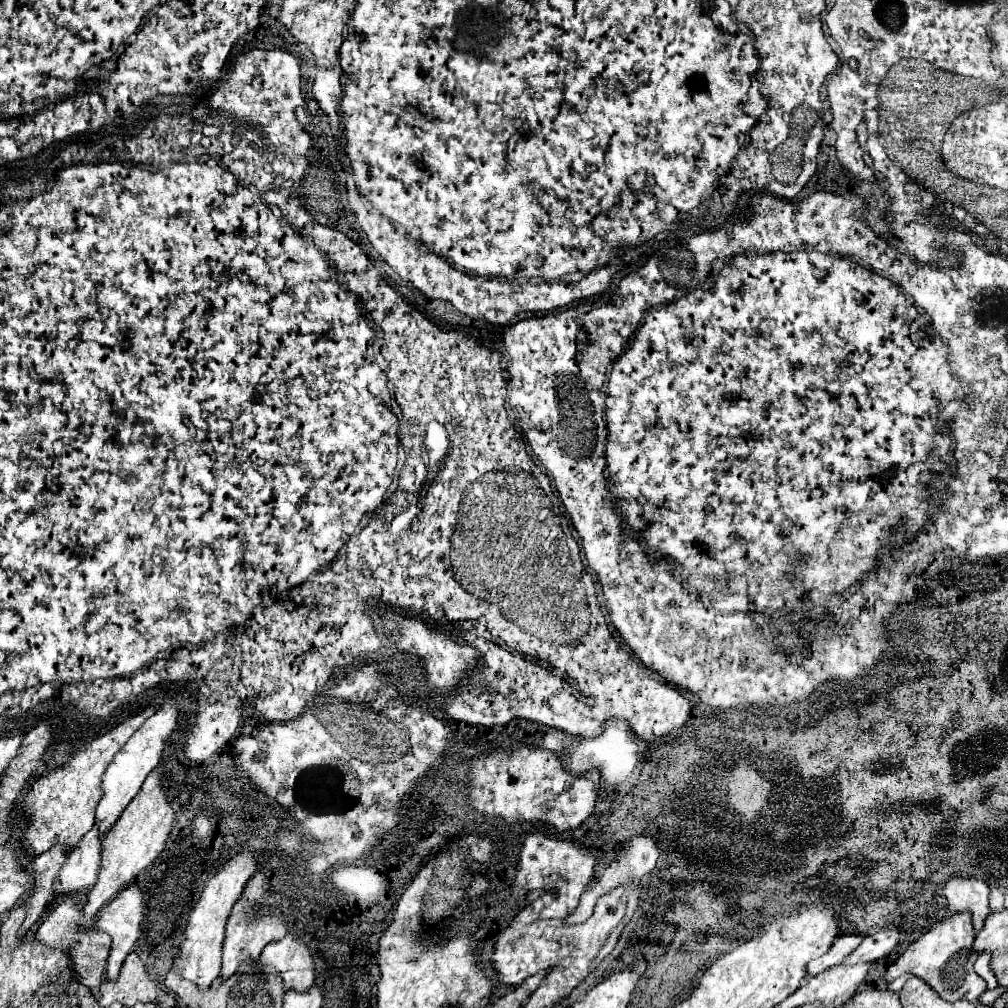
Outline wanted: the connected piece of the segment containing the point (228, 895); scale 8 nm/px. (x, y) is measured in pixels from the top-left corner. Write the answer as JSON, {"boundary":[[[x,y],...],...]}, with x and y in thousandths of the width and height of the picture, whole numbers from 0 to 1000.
{"boundary":[[[248,843],[238,845],[226,857],[220,859],[216,867],[208,871],[208,875],[202,881],[200,891],[190,903],[190,909],[183,921],[183,935],[177,938],[175,950],[171,954],[171,962],[185,968],[185,972],[192,974],[198,982],[206,982],[208,976],[218,968],[218,952],[220,952],[220,935],[222,935],[222,923],[224,913],[230,903],[230,899],[236,895],[236,891],[242,885],[244,875],[254,865],[254,851]]]}

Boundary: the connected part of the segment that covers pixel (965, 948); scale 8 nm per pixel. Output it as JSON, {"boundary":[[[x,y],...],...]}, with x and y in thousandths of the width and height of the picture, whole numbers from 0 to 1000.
{"boundary":[[[960,905],[946,907],[933,915],[923,925],[915,927],[911,933],[907,933],[879,962],[877,972],[885,974],[895,966],[905,966],[909,970],[915,970],[921,978],[933,986],[935,992],[962,992],[968,994],[970,988],[978,982],[978,974],[966,964],[968,944],[964,942],[966,935],[966,923],[964,923],[964,911]]]}

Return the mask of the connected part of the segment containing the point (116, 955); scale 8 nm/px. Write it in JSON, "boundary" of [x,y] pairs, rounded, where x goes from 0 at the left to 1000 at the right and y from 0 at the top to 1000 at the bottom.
{"boundary":[[[135,877],[125,879],[111,895],[107,895],[99,903],[93,921],[99,925],[105,925],[111,931],[111,940],[109,940],[107,958],[105,958],[107,972],[115,972],[123,950],[129,946],[133,935],[137,933],[141,925],[141,919],[139,919],[141,911],[143,911],[141,887],[135,881]]]}

